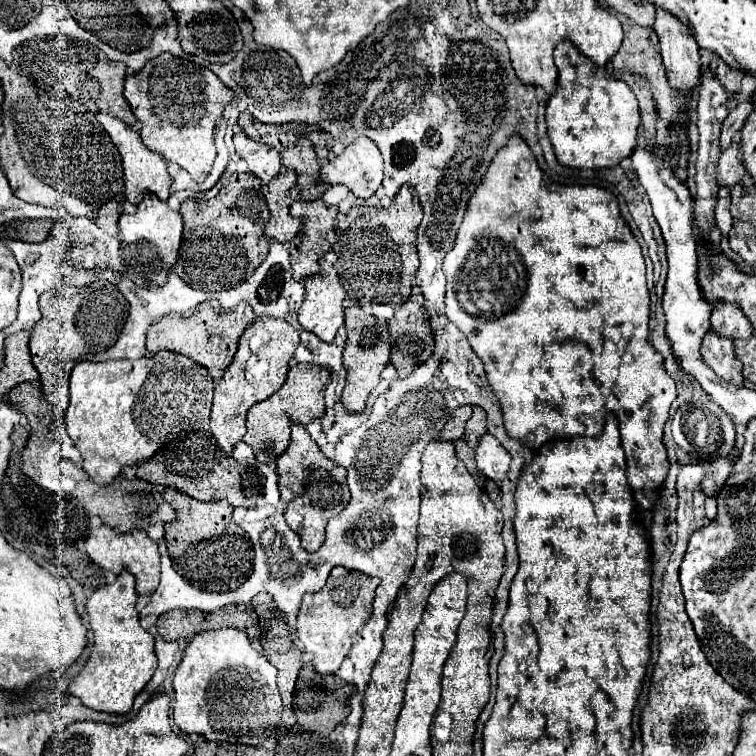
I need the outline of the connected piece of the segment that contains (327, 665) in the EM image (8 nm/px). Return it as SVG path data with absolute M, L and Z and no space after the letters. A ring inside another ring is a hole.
M335 567L325 587L317 593L307 593L301 601L301 609L297 615L297 637L303 641L305 649L313 653L313 667L321 675L337 673L353 645L353 635L371 617L373 597L379 579L359 572Z

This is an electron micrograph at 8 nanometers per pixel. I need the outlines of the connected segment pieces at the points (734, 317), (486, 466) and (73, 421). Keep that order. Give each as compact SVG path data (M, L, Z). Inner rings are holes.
M715 303L711 313L711 329L729 339L747 339L753 333L749 319L735 303Z
M485 433L479 439L479 445L475 449L475 461L477 461L477 469L485 477L489 477L493 481L501 481L509 471L511 457L509 457L509 453L505 453L501 443L493 435Z
M171 351L135 361L77 363L71 373L71 403L65 421L67 433L83 455L83 469L97 485L107 485L125 463L145 463L163 447L175 445L181 461L199 457L199 429L213 429L213 389L215 383L209 383L201 365Z

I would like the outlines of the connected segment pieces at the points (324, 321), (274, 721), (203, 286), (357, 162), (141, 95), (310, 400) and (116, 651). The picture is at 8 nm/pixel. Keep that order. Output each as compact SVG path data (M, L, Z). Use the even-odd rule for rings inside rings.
M321 259L319 265L321 271L305 279L307 297L299 309L299 323L303 329L315 333L321 341L325 341L325 329L329 329L329 325L337 325L337 319L331 313L331 297L345 297L345 289L331 263Z
M217 629L195 635L185 647L183 659L175 671L173 693L177 701L175 709L181 709L175 713L179 731L187 735L203 735L207 741L261 745L281 721L281 697L275 687L275 677L271 677L271 663L251 647L247 633L241 629Z
M231 175L229 181L217 193L217 197L209 201L203 199L183 201L181 215L185 231L179 249L179 261L173 267L173 271L189 287L205 293L233 289L253 275L253 271L245 271L247 267L257 269L265 261L269 251L269 241L265 239L269 211L257 177Z
M359 137L321 169L321 179L349 187L359 199L371 197L383 181L383 161L377 145L367 137Z
M161 53L159 57L147 61L147 65L125 79L125 97L131 103L131 109L135 117L141 123L141 139L145 147L153 149L155 153L163 155L167 161L177 163L189 173L191 179L197 183L206 180L211 165L215 161L215 131L217 124L221 122L225 101L217 101L213 105L213 87L209 87L209 69L203 65L197 65L189 57L177 57L171 53Z
M299 363L289 369L287 381L281 391L271 395L267 401L261 401L259 405L253 405L247 413L247 433L245 443L257 453L257 461L271 463L277 461L279 455L285 453L289 439L291 439L291 425L293 423L309 423L313 419L319 419L325 415L325 399L321 397L323 389L331 383L331 373L323 367Z
M127 571L117 575L113 585L99 587L87 599L87 615L95 633L95 645L83 671L71 681L69 693L79 697L89 709L117 715L129 713L135 697L149 683L157 669L157 657L153 651L155 637L139 625L135 601L135 577Z

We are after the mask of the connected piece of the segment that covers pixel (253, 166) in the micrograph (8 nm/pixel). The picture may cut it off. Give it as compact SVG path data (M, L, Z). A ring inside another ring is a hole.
M245 133L235 135L235 149L241 159L247 161L249 173L257 175L265 185L279 173L281 155L277 149L249 139Z

